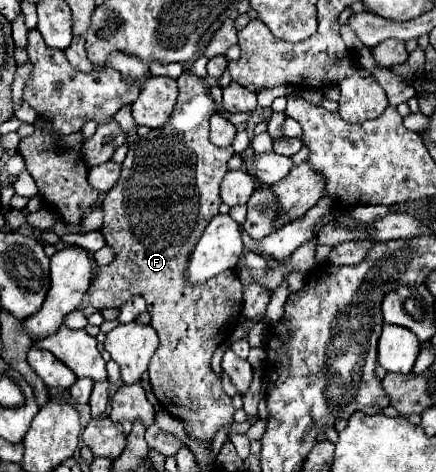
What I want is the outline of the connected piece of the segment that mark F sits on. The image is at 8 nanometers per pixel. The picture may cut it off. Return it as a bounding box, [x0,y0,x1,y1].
[89,71,243,443]

